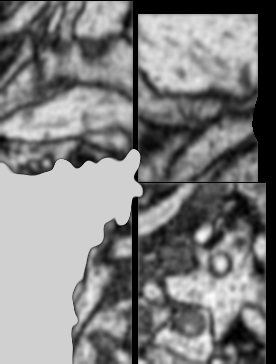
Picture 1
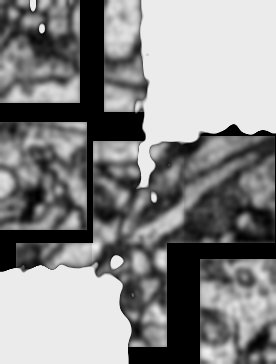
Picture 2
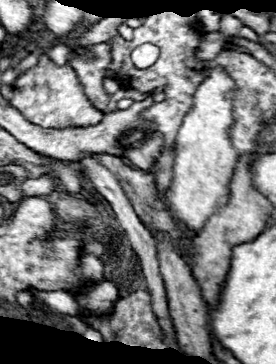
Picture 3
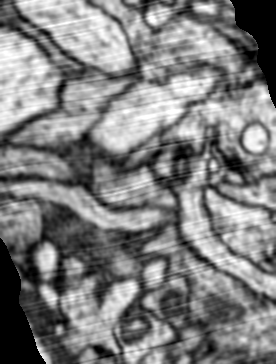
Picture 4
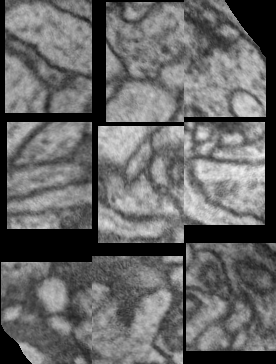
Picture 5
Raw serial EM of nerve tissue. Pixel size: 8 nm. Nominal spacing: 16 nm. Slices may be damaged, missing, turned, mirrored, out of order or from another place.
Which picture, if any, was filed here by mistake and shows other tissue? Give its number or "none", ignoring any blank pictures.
none

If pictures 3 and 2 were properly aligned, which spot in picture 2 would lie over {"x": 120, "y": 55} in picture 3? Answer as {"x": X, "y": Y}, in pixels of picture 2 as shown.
{"x": 3, "y": 212}

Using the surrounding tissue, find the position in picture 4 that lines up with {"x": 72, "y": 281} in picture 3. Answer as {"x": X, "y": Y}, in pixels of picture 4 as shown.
{"x": 64, "y": 284}

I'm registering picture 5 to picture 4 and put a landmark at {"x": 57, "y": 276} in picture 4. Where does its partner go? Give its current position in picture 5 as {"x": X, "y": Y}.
{"x": 69, "y": 308}

